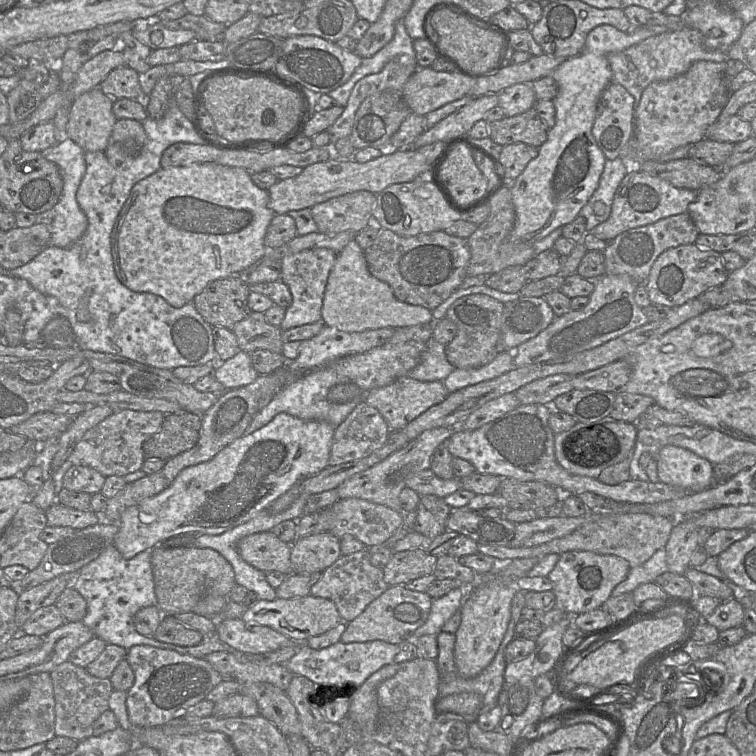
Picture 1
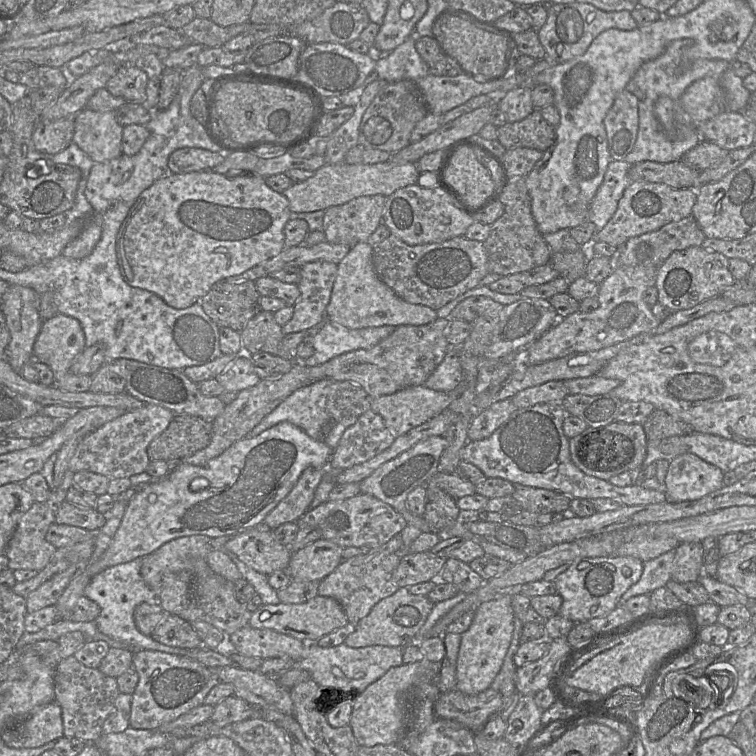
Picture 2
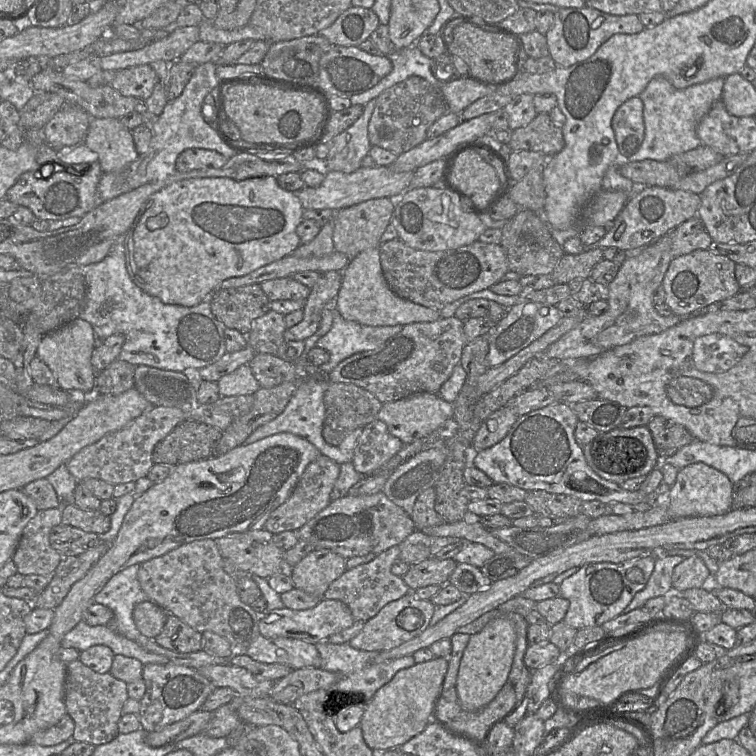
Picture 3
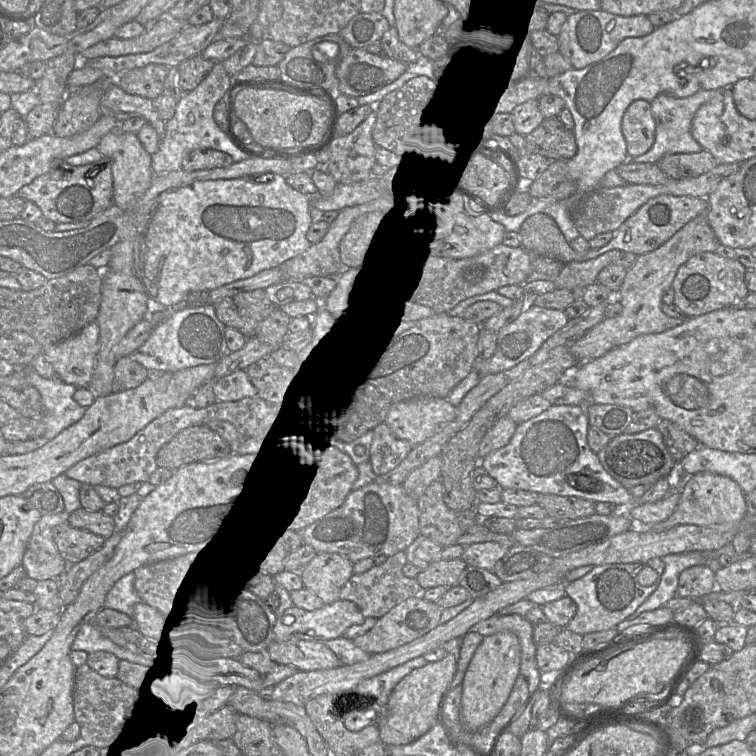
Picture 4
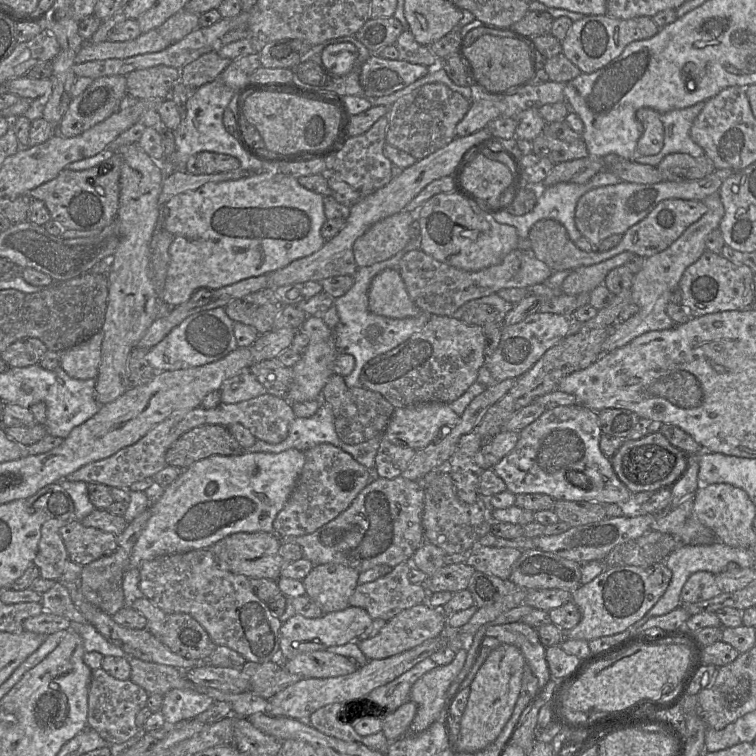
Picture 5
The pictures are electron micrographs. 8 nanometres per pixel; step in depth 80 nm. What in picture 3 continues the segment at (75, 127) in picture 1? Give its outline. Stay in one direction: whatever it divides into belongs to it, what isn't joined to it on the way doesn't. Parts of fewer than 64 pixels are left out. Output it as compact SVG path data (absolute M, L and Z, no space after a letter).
M91 117L82 143L98 155L103 172L120 172L139 156L131 131L117 118Z

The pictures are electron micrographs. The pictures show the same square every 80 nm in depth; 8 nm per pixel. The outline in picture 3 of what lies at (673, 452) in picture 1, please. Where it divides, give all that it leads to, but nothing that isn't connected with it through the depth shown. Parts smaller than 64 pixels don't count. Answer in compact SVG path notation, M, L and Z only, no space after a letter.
M702 462L689 464L678 470L676 480L669 488L669 514L672 520L686 517L716 516L725 514L733 508L735 490L736 485L734 485L723 472Z

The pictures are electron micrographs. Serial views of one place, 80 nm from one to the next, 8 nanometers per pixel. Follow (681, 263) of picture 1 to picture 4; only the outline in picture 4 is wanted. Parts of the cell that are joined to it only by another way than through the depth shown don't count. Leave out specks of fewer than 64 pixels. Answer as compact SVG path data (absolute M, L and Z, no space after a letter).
M712 252L696 253L682 264L676 273L671 287L674 291L673 304L687 318L733 307L750 292L745 284L745 273L746 268L738 261Z

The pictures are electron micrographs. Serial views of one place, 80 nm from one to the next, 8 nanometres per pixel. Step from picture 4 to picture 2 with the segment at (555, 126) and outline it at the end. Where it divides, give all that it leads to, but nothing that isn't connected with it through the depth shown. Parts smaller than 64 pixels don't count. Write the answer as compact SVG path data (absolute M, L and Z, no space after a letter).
M535 109L521 121L497 129L497 140L506 148L532 148L545 152L556 143L556 128L549 124Z

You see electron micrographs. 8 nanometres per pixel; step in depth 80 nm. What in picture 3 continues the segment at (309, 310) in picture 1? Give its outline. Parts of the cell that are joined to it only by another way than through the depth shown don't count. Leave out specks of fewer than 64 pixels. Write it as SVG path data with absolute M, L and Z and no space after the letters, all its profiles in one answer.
M327 271L320 274L316 284L310 288L309 296L304 301L303 319L295 326L285 330L285 340L305 341L319 328L322 311L336 299L342 282L339 271Z

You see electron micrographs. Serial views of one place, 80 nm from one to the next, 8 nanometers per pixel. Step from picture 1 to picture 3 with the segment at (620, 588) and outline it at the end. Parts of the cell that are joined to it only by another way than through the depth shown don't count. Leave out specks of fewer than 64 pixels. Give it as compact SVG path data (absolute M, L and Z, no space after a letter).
M657 555L654 569L645 587L636 593L624 612L642 608L651 598L665 597L674 592L672 586L673 571L683 560L684 558L679 555Z

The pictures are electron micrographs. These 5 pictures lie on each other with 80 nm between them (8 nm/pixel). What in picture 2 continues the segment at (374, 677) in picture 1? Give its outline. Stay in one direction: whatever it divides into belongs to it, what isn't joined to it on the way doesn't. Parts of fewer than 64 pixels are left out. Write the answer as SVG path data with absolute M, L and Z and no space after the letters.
M426 659L415 663L403 663L390 668L378 680L371 683L353 699L349 726L360 746L397 744L402 737L402 702L406 693L415 692L420 681L436 680L440 676L441 663Z

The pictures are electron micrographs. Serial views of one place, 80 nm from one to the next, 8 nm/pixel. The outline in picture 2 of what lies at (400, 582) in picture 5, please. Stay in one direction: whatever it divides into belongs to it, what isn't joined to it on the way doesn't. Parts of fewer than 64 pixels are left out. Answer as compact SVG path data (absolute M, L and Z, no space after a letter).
M401 534L395 535L380 547L369 549L365 554L343 559L337 568L323 578L318 585L318 595L337 600L351 624L365 617L380 600L391 596L398 590L391 574L382 567L382 560L389 554L400 554Z

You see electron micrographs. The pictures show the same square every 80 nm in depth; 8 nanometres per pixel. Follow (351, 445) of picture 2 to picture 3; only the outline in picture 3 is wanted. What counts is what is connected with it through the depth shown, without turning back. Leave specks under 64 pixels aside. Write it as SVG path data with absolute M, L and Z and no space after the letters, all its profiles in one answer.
M375 419L361 429L350 463L362 476L370 476L380 470L403 445L388 431L383 421Z

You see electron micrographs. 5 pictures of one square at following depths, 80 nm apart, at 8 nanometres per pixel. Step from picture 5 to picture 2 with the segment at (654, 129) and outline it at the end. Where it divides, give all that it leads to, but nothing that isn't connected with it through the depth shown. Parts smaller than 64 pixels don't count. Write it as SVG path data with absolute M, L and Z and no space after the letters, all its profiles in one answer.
M626 89L620 91L605 116L604 126L612 159L626 161L637 140L638 98Z

